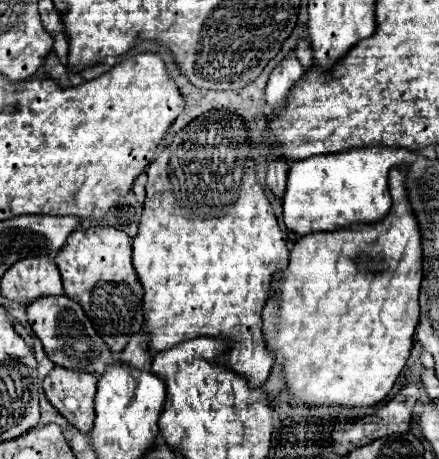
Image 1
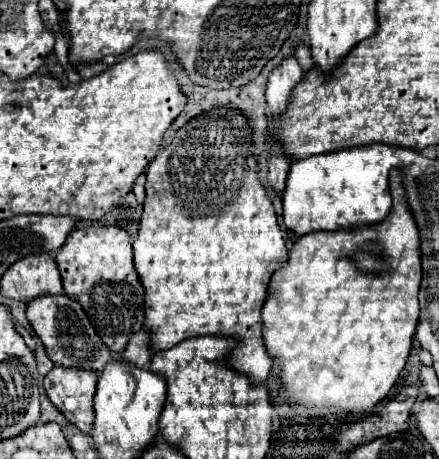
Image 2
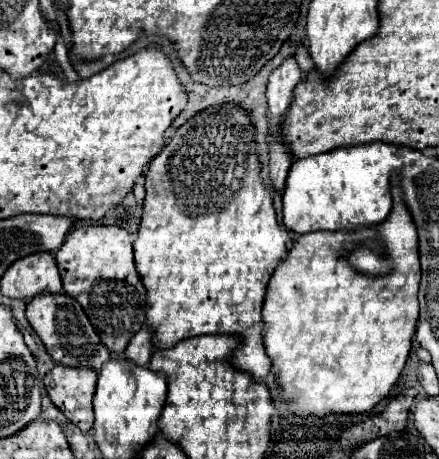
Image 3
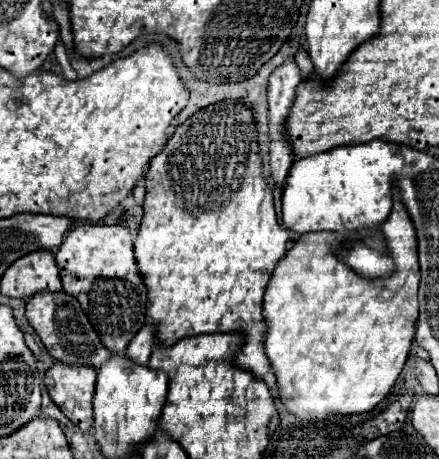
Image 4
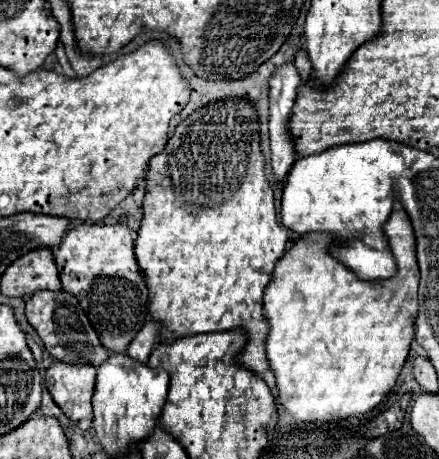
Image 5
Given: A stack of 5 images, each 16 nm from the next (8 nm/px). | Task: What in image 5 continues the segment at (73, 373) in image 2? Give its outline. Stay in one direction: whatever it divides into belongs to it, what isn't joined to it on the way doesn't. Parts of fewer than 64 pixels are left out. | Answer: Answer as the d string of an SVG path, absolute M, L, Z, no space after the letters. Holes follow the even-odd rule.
M54 362L46 374L44 384L60 410L82 430L92 428L92 394L96 368L90 364Z

